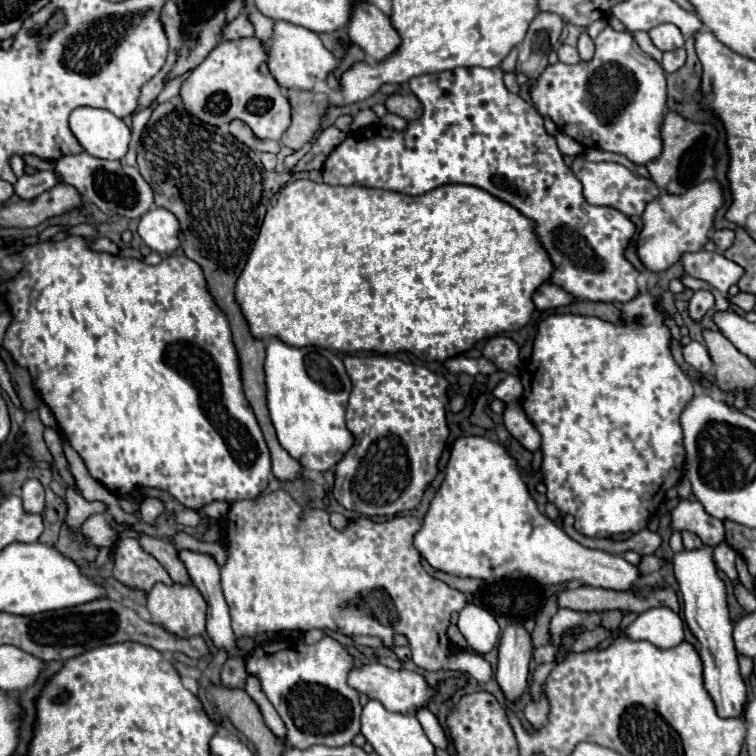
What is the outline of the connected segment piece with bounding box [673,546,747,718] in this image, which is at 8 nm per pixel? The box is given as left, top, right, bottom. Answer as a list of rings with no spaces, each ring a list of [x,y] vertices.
[[[701,546],[695,550],[683,548],[681,552],[673,556],[673,570],[675,570],[679,590],[683,596],[685,622],[699,640],[705,688],[711,694],[721,718],[741,716],[745,700],[747,700],[747,688],[737,666],[737,652],[735,652],[733,636],[731,636],[733,624],[727,610],[727,590],[725,590],[723,580],[717,574],[713,548],[711,546]]]

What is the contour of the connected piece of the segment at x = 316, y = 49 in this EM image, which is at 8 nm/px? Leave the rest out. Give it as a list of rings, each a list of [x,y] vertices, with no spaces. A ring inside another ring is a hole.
[[[275,22],[273,28],[273,38],[267,46],[267,64],[269,64],[269,72],[273,74],[273,78],[285,86],[285,88],[301,88],[301,90],[311,90],[311,84],[315,80],[325,80],[329,72],[335,70],[337,60],[335,56],[323,46],[321,38],[303,28],[303,26],[295,26],[289,22]]]

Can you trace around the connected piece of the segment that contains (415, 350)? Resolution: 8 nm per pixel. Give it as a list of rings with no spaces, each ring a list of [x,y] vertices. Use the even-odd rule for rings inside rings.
[[[307,178],[287,182],[285,188],[281,188],[279,198],[273,206],[269,206],[265,220],[259,230],[259,238],[253,244],[251,256],[239,274],[239,280],[235,284],[235,300],[241,306],[241,312],[251,328],[251,336],[257,340],[267,340],[271,336],[283,340],[289,346],[319,346],[343,354],[355,354],[355,352],[379,352],[379,354],[395,354],[395,352],[411,352],[421,360],[439,360],[445,362],[447,358],[453,358],[457,354],[463,354],[473,348],[475,342],[523,328],[531,314],[533,314],[533,302],[531,296],[537,286],[541,286],[551,276],[551,260],[547,252],[543,252],[543,246],[539,244],[531,220],[527,220],[521,212],[511,208],[507,202],[491,196],[489,192],[475,188],[475,186],[439,186],[423,196],[405,196],[399,192],[387,192],[387,190],[375,190],[375,188],[361,188],[361,186],[329,186],[329,184],[317,184]],[[359,266],[361,274],[367,280],[367,294],[365,300],[359,306]]]

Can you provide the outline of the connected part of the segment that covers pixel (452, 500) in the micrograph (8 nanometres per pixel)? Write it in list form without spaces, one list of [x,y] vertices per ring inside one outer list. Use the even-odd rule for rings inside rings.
[[[461,436],[455,440],[445,468],[445,480],[429,504],[421,530],[415,534],[415,548],[437,570],[461,578],[479,578],[485,582],[509,576],[511,572],[521,572],[539,584],[579,580],[589,586],[611,590],[633,590],[639,584],[639,570],[623,556],[585,548],[571,540],[553,520],[545,518],[537,510],[537,504],[521,480],[521,472],[509,452],[501,444],[483,436]]]

